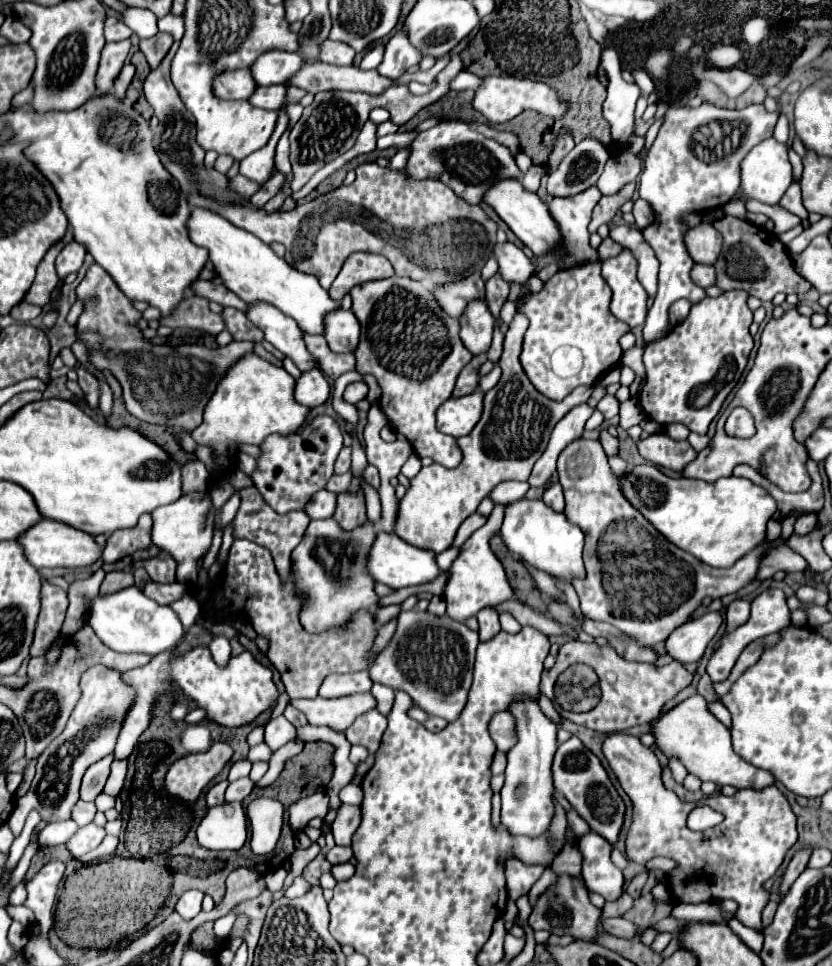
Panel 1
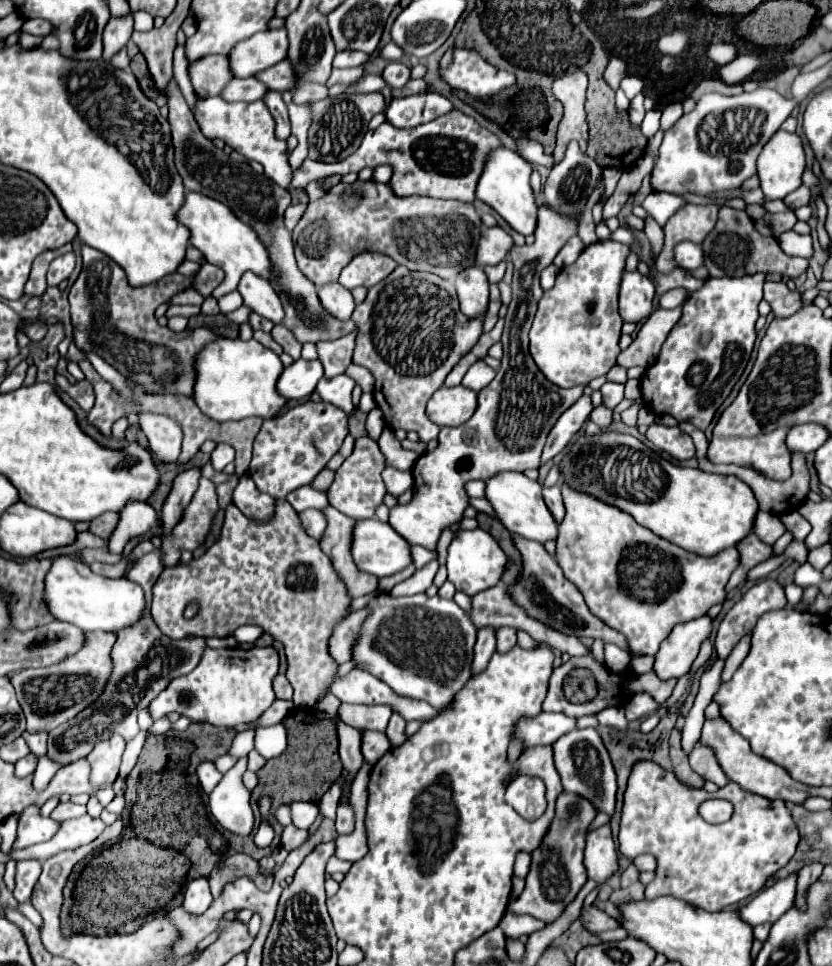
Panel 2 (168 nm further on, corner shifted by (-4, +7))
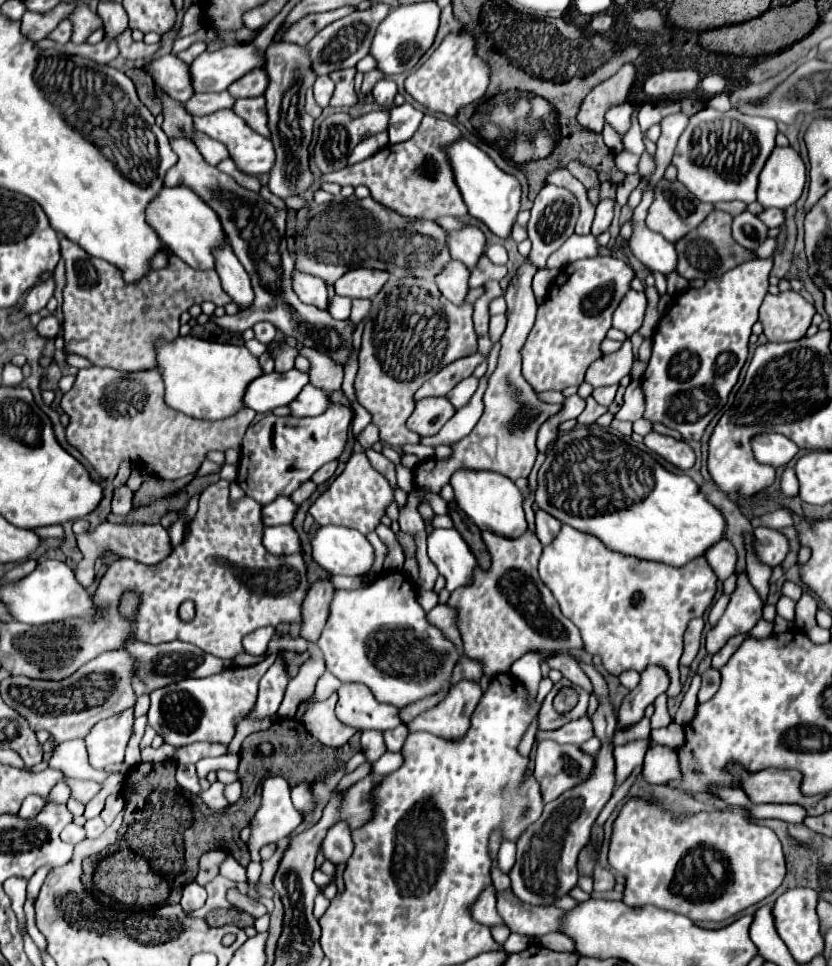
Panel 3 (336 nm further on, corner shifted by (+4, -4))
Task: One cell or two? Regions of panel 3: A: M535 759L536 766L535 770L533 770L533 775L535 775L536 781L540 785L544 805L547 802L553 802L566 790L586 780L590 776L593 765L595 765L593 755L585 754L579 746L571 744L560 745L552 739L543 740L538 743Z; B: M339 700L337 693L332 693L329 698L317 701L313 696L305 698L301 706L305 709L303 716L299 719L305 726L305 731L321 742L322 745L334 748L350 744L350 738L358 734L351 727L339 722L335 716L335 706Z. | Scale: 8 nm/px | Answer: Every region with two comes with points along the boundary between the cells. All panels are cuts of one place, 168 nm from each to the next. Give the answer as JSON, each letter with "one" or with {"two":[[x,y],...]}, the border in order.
{"A":"one","B":"one"}

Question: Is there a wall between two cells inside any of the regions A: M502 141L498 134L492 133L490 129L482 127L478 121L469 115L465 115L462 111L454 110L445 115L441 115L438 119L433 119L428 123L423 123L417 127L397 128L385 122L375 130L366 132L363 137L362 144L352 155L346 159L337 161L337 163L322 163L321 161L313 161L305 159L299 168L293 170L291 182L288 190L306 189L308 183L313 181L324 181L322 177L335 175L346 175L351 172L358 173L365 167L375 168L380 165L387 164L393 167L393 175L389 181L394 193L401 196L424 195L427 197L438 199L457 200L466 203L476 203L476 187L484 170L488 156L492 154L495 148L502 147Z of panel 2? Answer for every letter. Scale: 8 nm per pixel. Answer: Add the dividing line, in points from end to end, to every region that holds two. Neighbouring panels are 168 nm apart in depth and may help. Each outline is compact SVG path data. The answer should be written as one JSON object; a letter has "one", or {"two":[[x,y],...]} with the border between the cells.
{"A":"one"}

